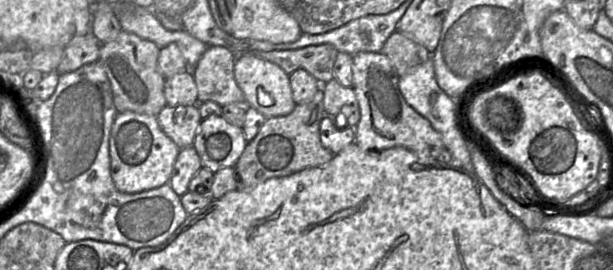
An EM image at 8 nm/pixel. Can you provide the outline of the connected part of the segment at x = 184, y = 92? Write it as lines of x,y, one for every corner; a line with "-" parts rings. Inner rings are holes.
191,69
165,78
164,96
168,106
198,105
197,87

